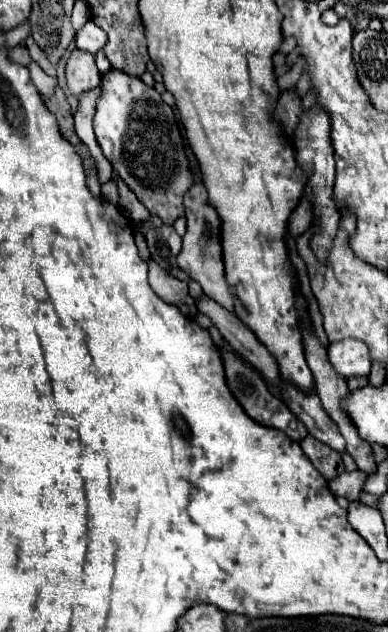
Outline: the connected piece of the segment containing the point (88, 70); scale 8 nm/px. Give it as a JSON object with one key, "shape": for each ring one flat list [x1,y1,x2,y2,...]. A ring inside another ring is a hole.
{"shape":[[75,49,69,57,65,77,67,77,67,87,69,87,71,95,75,95,75,97,79,97,85,91,95,89,101,81,99,69,95,65,95,57,91,53,79,51,79,49]]}

